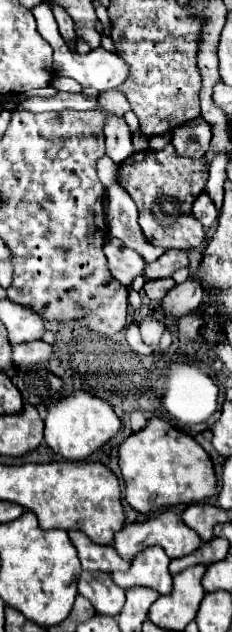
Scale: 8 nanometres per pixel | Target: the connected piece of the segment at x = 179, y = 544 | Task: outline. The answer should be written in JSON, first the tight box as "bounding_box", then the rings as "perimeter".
{"bounding_box":[114,510,202,560],"perimeter":[[[170,510],[160,512],[158,516],[152,516],[152,518],[144,520],[144,522],[126,524],[120,532],[116,532],[116,538],[114,538],[114,548],[118,550],[118,554],[124,560],[132,560],[136,554],[140,554],[142,550],[146,550],[150,546],[162,546],[170,558],[182,558],[186,554],[192,554],[196,548],[200,548],[202,540],[200,540],[200,536],[192,528],[188,528],[182,522],[180,516],[176,516]]]}

